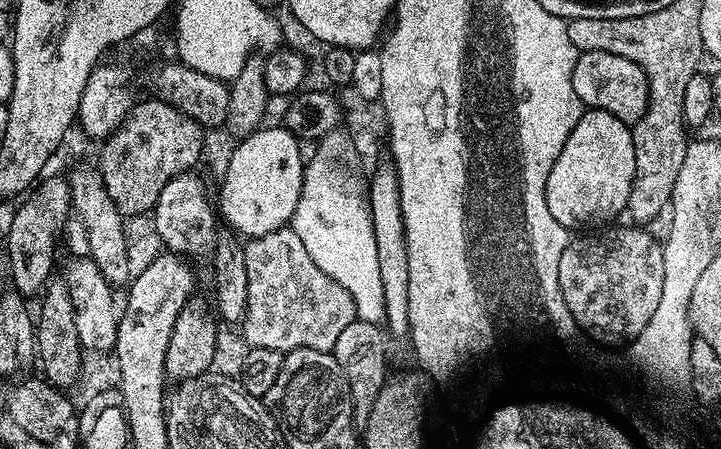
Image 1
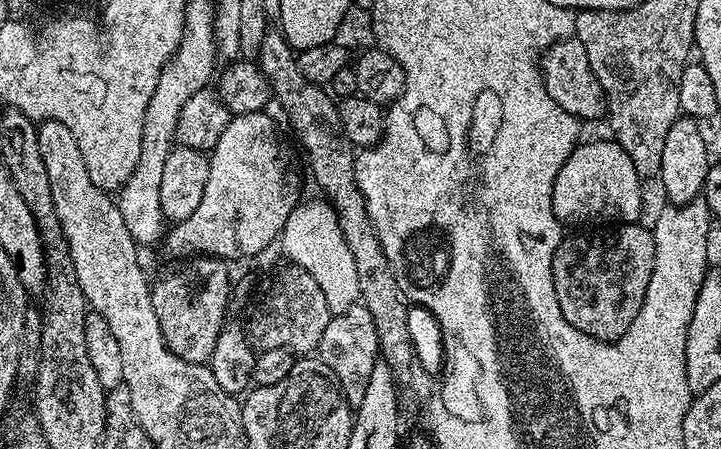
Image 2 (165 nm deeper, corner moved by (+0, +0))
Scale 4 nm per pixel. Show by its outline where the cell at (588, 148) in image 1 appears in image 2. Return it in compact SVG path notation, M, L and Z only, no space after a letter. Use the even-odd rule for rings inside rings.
M585 139L577 144L570 158L566 158L562 170L558 170L558 178L554 178L552 209L561 225L608 226L613 222L634 224L641 219L642 178L634 170L630 154L626 154L626 150L622 150L615 139L607 139Z

